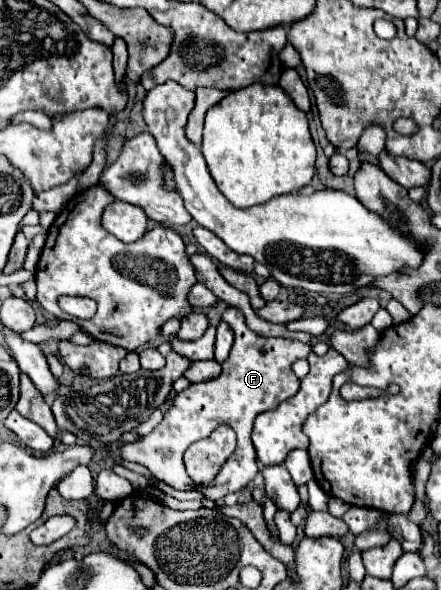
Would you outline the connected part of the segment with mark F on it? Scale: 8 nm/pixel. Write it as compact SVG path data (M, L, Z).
M228 308L222 320L226 320L236 334L230 356L222 364L222 374L214 380L190 384L184 392L176 394L172 406L164 412L162 422L150 434L140 436L136 442L124 444L120 448L124 460L144 466L156 480L162 480L176 490L190 490L198 486L192 482L192 478L184 470L182 456L186 448L192 442L210 436L216 426L220 424L230 426L238 436L238 448L228 458L222 472L210 484L202 486L202 492L208 492L208 498L214 502L224 498L230 492L242 490L258 474L260 470L258 458L250 438L254 418L270 408L276 408L278 404L282 404L284 400L288 400L290 396L298 392L300 380L296 378L290 366L294 360L306 358L310 352L310 344L302 344L286 338L262 338L254 334L246 326L242 312L236 308Z

